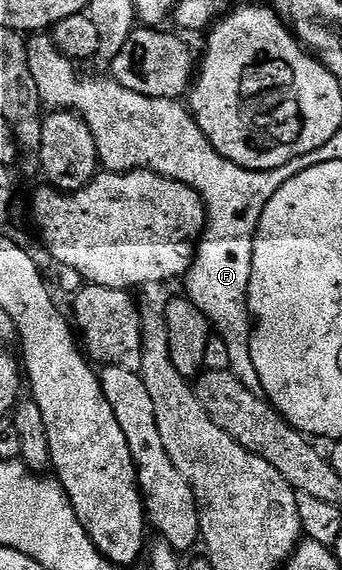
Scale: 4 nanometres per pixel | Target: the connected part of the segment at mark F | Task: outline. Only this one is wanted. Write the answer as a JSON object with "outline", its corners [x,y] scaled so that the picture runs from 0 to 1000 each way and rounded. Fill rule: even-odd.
{"outline":[[[114,56],[79,74],[79,104],[96,126],[96,140],[108,147],[114,172],[140,195],[219,195],[243,207],[249,218],[269,228],[272,244],[281,247],[289,282],[304,300],[330,305],[368,305],[374,298],[444,298],[509,319],[541,323],[564,330],[594,346],[605,361],[605,402],[582,419],[576,444],[558,460],[558,472],[541,482],[547,495],[544,521],[558,526],[605,556],[614,577],[658,600],[670,618],[670,642],[693,646],[702,658],[716,660],[725,677],[754,679],[757,661],[740,646],[734,623],[734,549],[722,544],[722,514],[728,491],[740,477],[740,428],[746,411],[763,393],[763,372],[775,372],[775,358],[798,351],[798,344],[857,309],[892,302],[906,291],[921,289],[924,272],[895,270],[833,286],[807,298],[719,298],[681,281],[658,281],[623,253],[588,232],[570,214],[556,191],[532,177],[509,172],[439,172],[412,168],[401,161],[377,161],[333,140],[301,137],[240,137],[228,130],[222,111],[190,102],[161,81],[158,65]]]}

